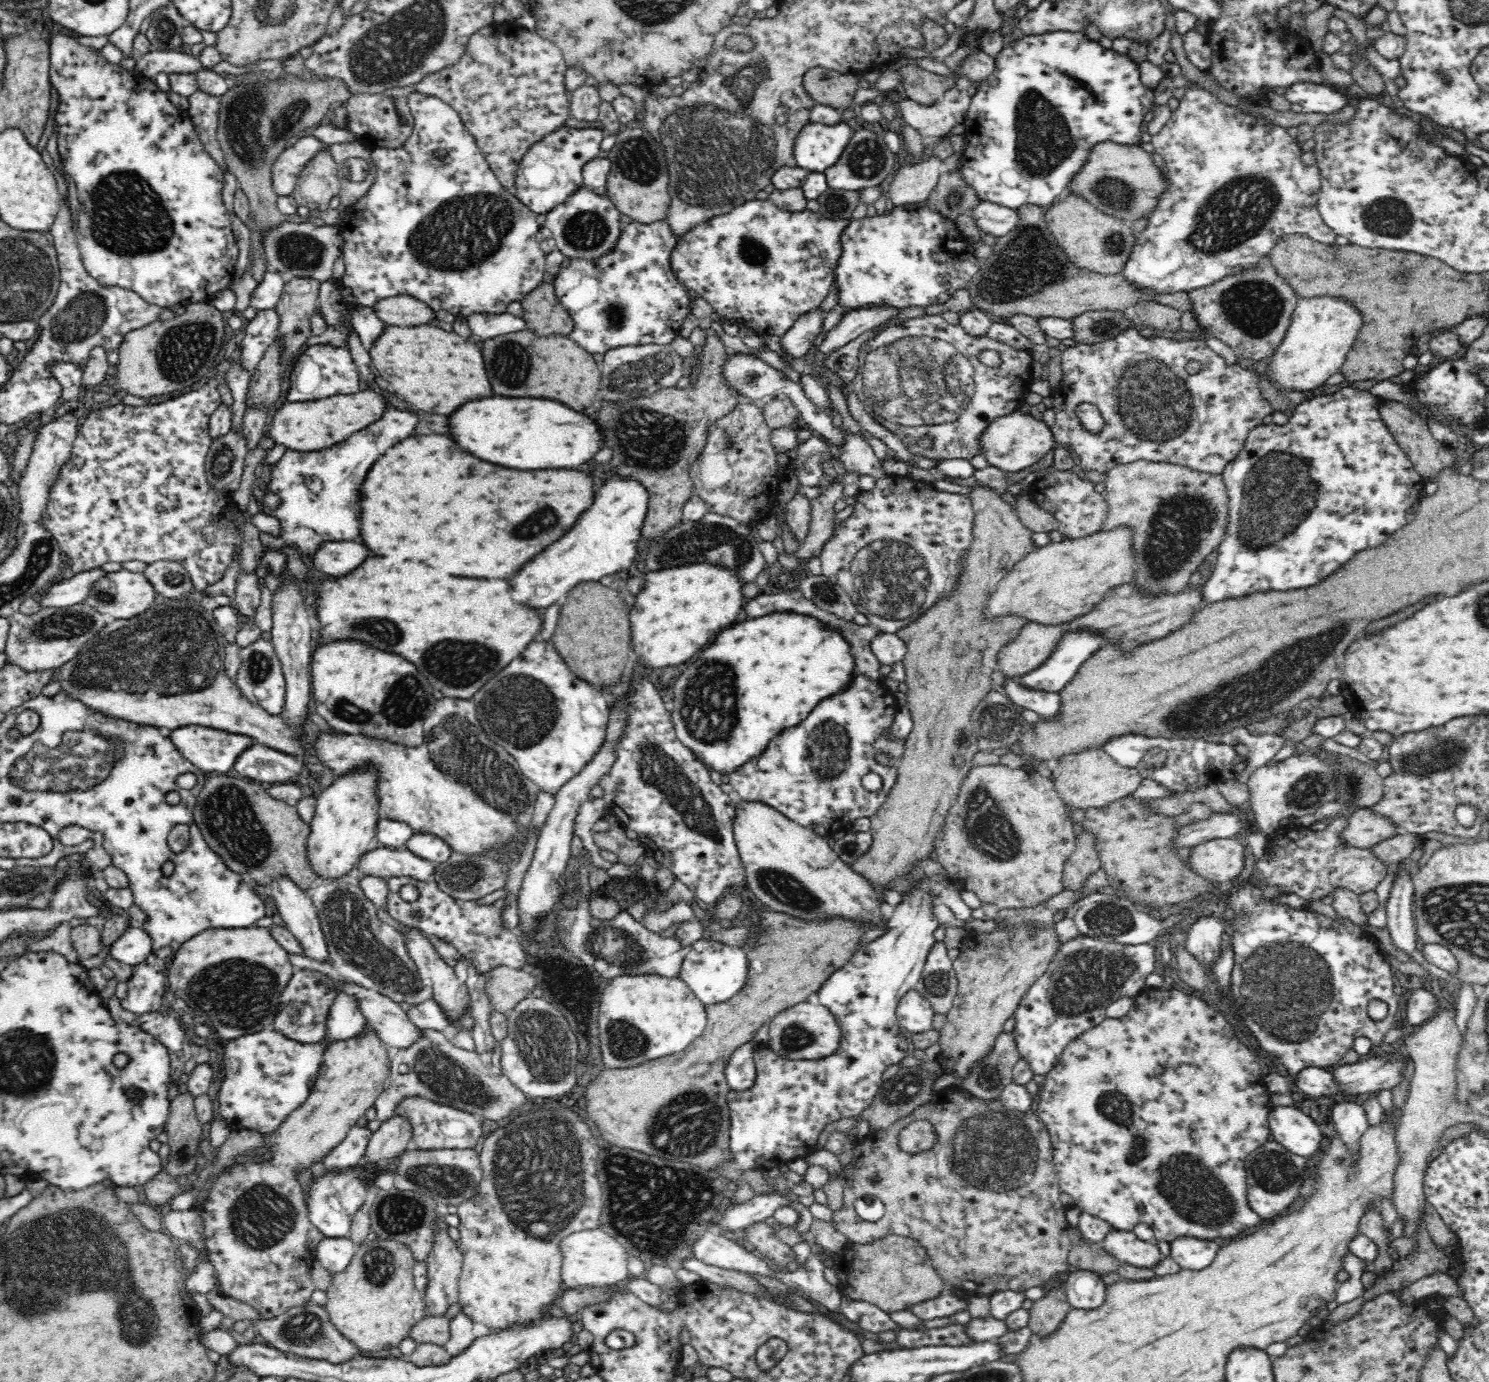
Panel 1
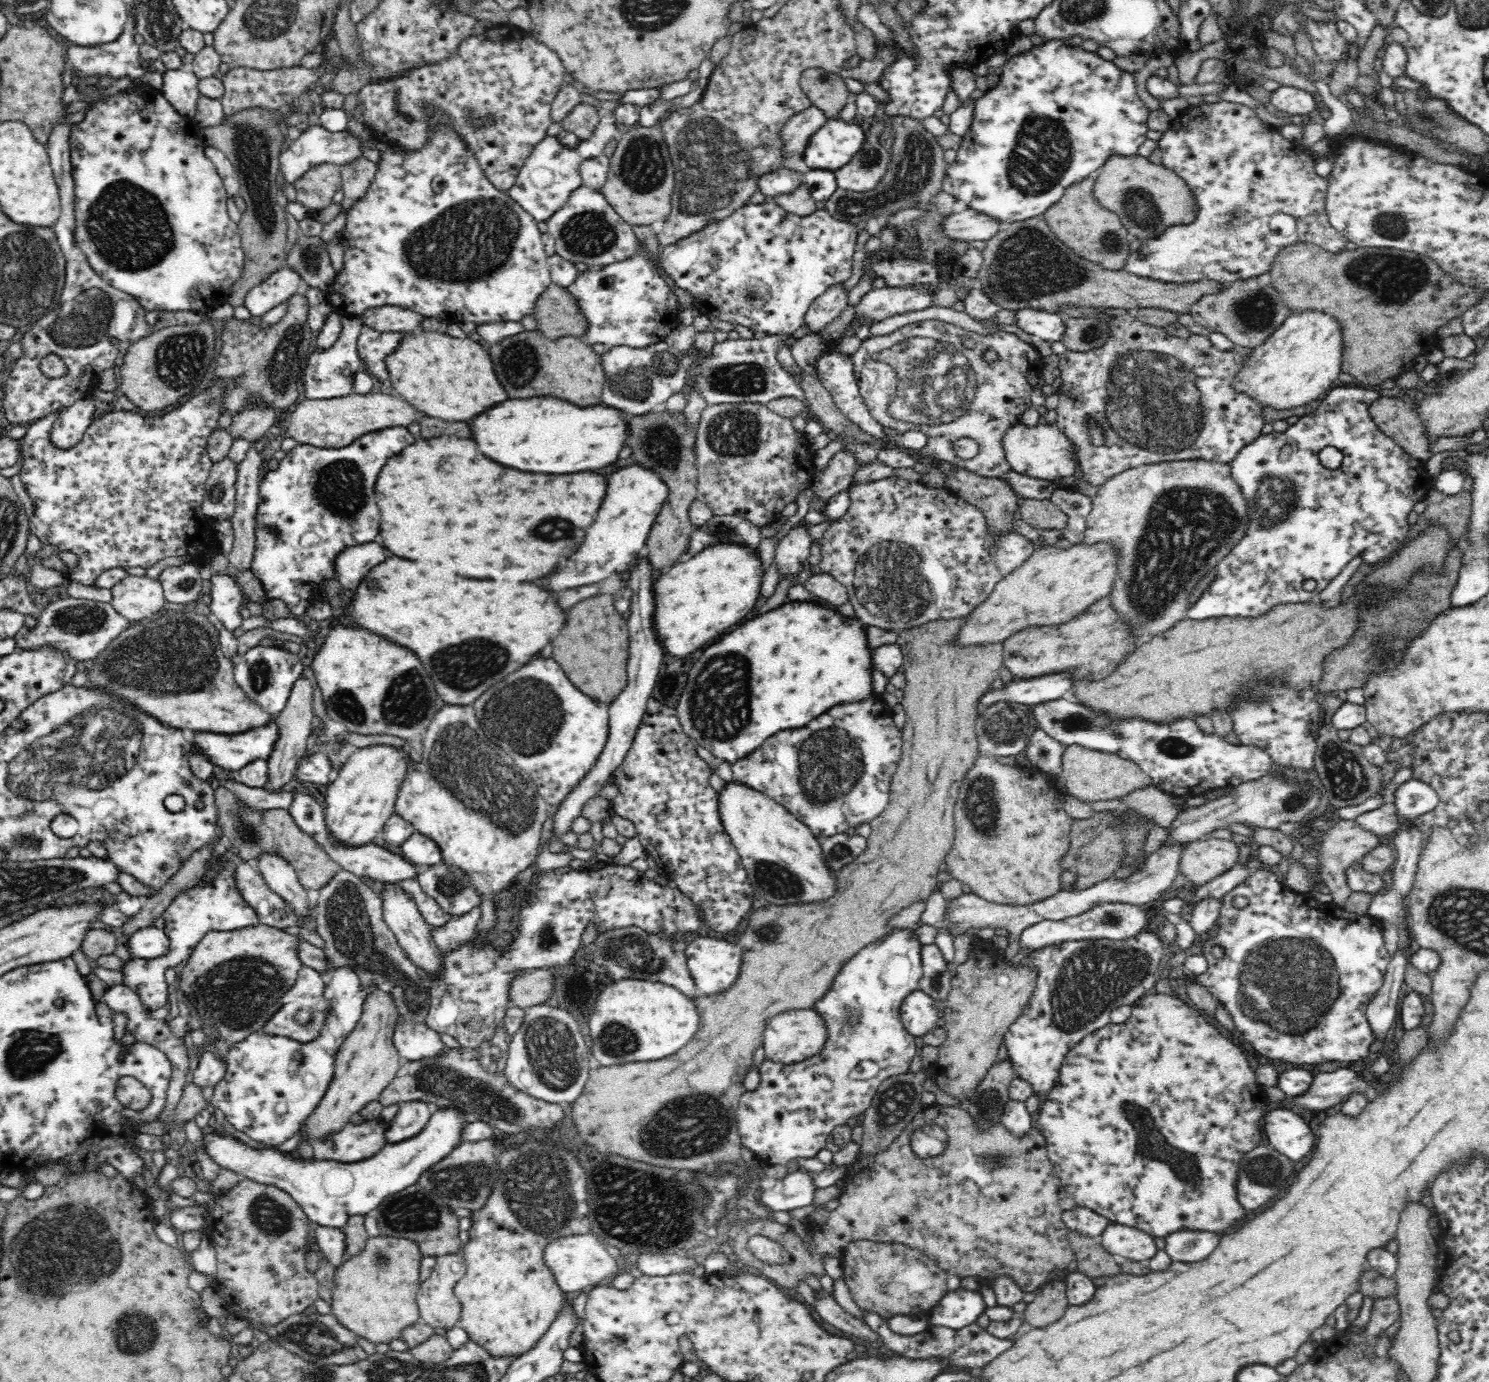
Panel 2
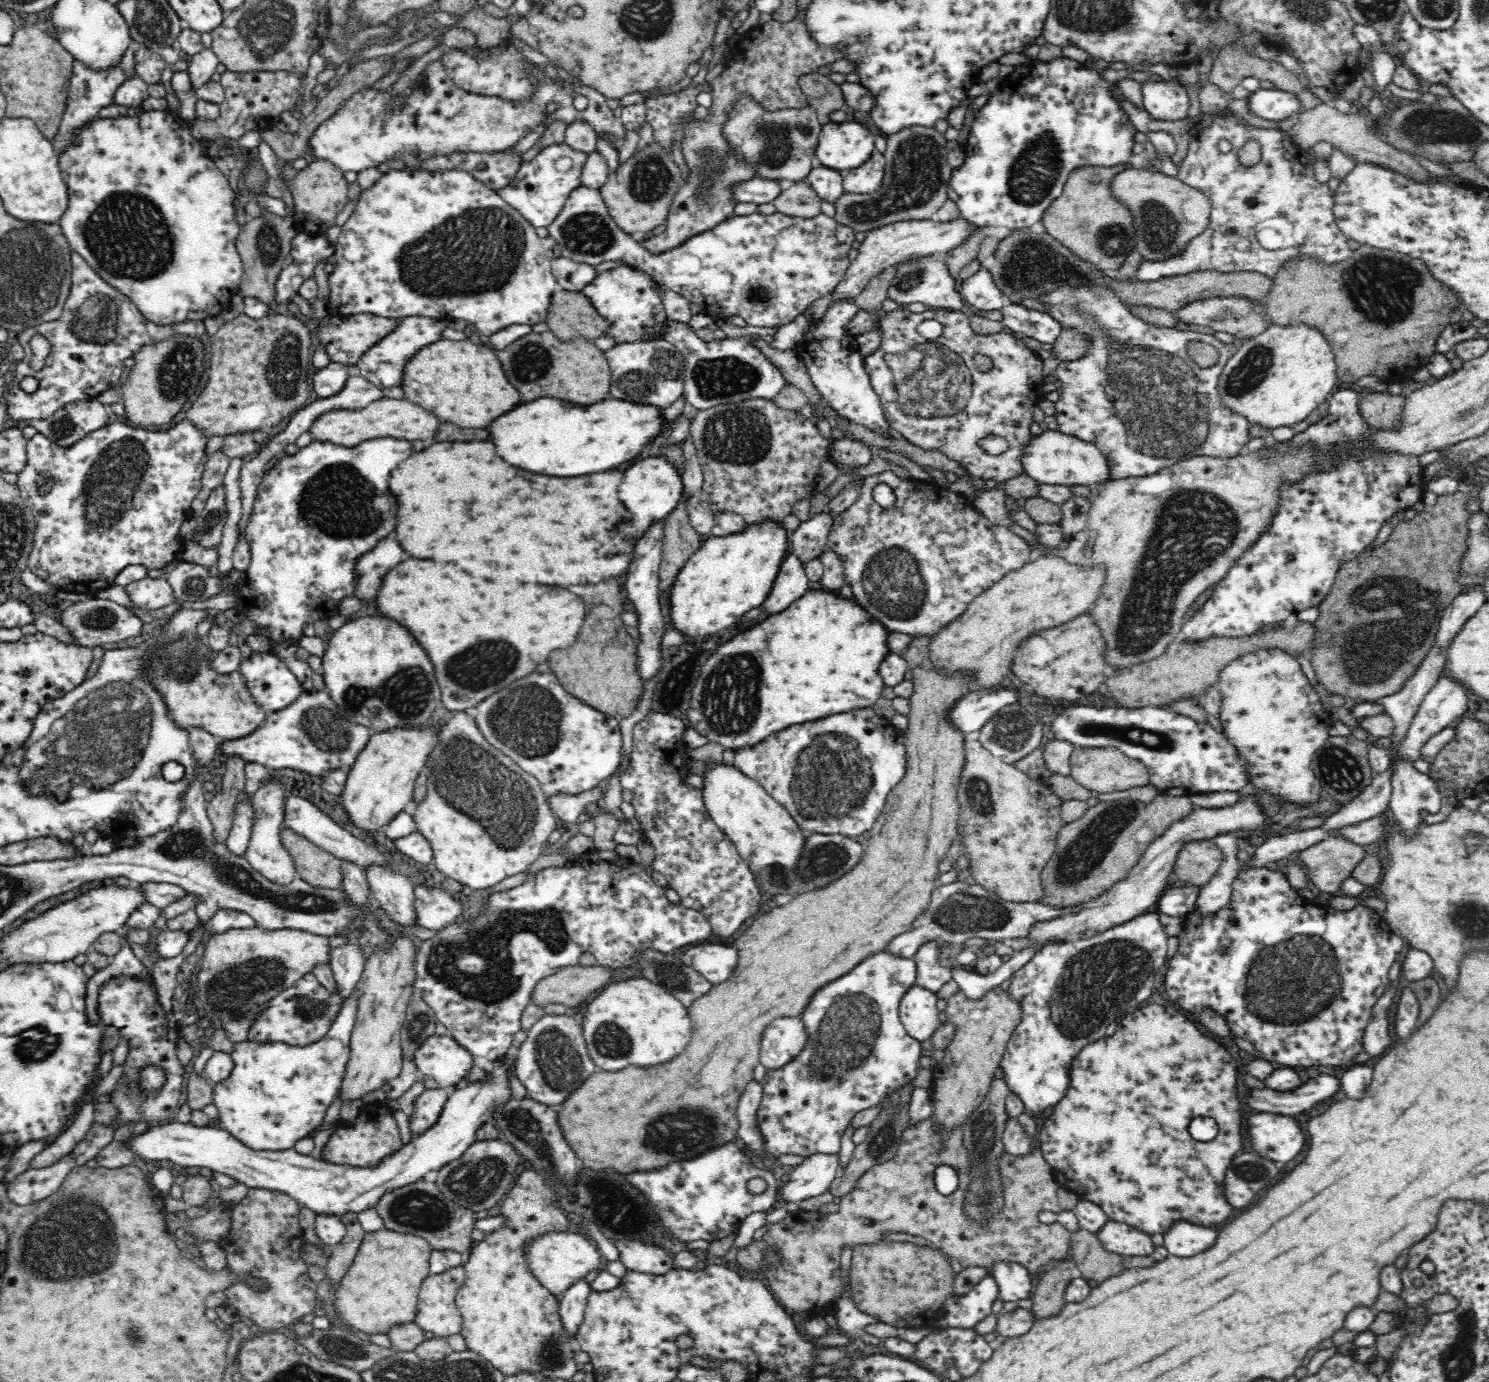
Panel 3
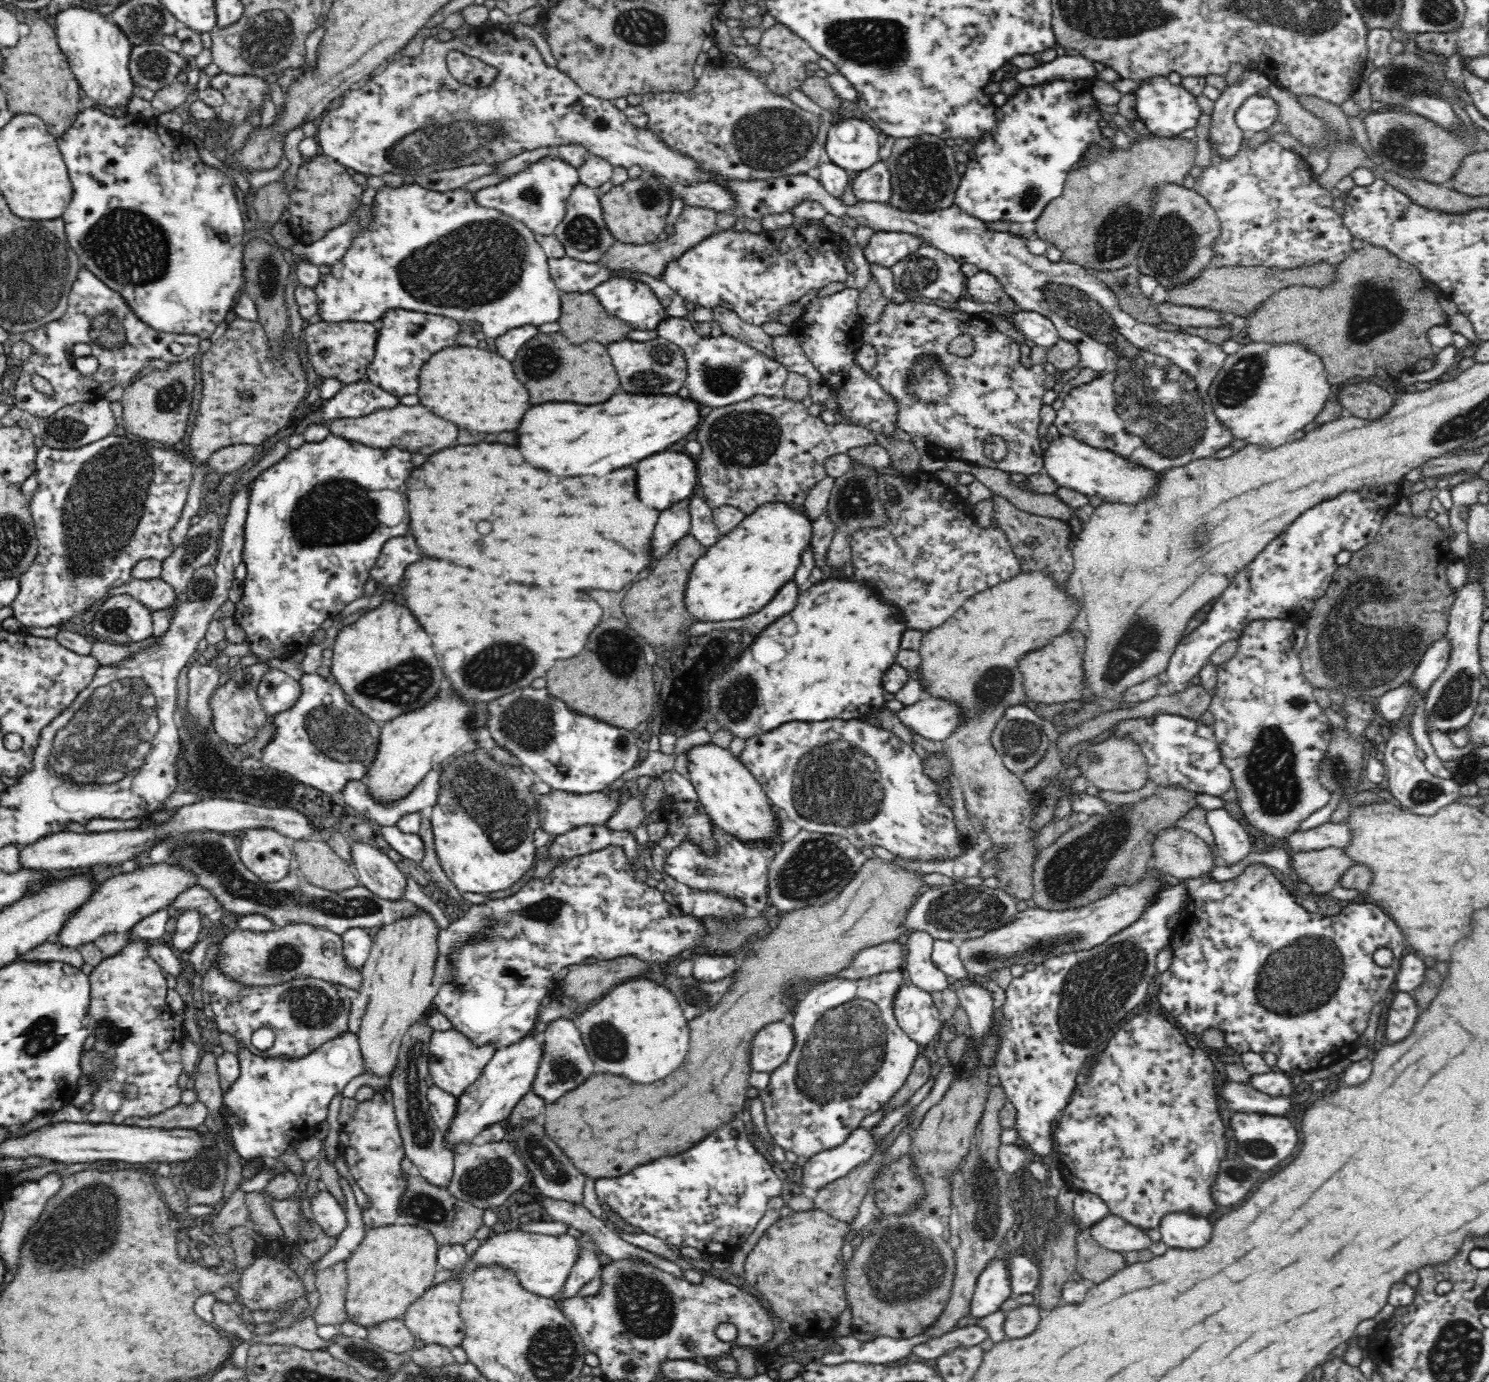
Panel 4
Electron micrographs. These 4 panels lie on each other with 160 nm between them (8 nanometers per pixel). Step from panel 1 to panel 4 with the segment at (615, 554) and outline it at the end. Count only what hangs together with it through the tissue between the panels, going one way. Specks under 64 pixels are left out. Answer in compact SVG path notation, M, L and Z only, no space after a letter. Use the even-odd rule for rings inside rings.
M660 452L650 458L644 458L636 464L638 472L638 494L646 506L656 510L666 510L672 504L684 500L698 491L698 466L697 458L690 458L688 454L680 452Z

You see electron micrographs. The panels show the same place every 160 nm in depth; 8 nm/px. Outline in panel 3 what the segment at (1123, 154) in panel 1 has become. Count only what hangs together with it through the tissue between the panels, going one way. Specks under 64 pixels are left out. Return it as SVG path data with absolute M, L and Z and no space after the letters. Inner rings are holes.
M1130 167L1113 178L1111 189L1112 194L1126 204L1134 215L1134 250L1142 255L1144 261L1158 262L1177 257L1209 225L1212 208L1210 199L1178 177Z

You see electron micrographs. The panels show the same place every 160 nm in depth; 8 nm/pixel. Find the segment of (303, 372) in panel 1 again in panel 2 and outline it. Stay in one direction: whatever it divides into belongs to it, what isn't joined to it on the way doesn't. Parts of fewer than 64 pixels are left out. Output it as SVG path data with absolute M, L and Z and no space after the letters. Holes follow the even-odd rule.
M360 315L342 316L342 330L335 344L328 350L314 350L306 359L304 369L304 392L307 399L322 400L348 396L352 394L354 376L362 370L360 355L357 351L357 340L361 333Z

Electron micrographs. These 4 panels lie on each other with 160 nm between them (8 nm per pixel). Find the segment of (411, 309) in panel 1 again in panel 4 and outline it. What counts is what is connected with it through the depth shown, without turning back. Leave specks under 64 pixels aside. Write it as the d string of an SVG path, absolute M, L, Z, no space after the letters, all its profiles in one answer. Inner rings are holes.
M326 322L308 325L302 332L302 341L310 359L312 379L336 379L342 386L367 378L367 368L375 355L378 326L376 322Z

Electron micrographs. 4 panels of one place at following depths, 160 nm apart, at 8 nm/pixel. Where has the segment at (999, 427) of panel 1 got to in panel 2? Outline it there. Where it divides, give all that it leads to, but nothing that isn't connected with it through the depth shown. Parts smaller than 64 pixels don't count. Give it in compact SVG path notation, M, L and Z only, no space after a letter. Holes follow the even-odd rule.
M1020 423L1014 428L1008 429L1003 444L1006 452L1006 460L1018 474L1028 478L1054 481L1059 479L1067 482L1082 466L1077 457L1074 445L1056 425L1040 423L1034 427L1028 427Z

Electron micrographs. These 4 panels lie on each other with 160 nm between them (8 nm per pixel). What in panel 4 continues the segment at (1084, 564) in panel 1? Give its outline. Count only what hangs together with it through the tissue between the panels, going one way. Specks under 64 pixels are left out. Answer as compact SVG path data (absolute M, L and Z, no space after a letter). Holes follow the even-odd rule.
M1030 571L1020 573L990 587L988 590L975 594L969 598L952 617L938 628L923 633L924 638L918 648L921 656L919 664L919 681L923 697L950 700L958 704L962 710L962 722L948 738L938 742L942 746L941 752L950 761L950 770L960 782L963 800L967 810L985 826L991 836L993 844L1004 846L1004 852L997 855L997 862L1001 862L999 871L995 874L1000 878L1002 890L1010 897L1030 902L1034 888L1032 884L1032 866L1037 854L1034 851L1034 832L1030 832L1032 818L1038 812L1042 797L1040 791L1030 793L1018 775L1010 772L1004 765L1002 757L992 744L992 733L998 721L1004 716L1010 706L1025 704L1023 676L1019 671L1019 660L1026 653L1045 647L1056 636L1068 631L1070 622L1078 614L1078 603L1066 595L1065 588L1060 589L1053 578L1044 571Z

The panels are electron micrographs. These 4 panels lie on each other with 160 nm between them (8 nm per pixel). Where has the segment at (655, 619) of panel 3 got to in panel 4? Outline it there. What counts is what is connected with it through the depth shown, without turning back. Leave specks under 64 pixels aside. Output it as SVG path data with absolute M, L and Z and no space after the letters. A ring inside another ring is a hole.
M693 495L686 500L674 504L670 510L664 510L658 518L658 524L654 528L652 536L652 556L655 560L664 557L670 549L691 534L690 503Z

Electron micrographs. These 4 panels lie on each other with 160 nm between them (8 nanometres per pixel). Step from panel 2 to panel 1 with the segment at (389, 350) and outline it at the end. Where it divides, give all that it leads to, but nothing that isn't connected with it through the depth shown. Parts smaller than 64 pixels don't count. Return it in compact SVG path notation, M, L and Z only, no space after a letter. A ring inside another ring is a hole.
M358 305L349 309L352 330L360 337L362 347L369 352L376 339L383 333L385 324L376 316L372 307Z

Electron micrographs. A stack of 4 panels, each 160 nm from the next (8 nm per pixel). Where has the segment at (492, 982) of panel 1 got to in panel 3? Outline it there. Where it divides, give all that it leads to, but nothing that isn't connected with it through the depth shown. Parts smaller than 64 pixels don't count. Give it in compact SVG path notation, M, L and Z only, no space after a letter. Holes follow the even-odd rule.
M569 965L556 974L543 978L533 990L533 1002L538 1006L563 1004L566 1007L584 1004L584 1000L612 982L614 970L600 965Z

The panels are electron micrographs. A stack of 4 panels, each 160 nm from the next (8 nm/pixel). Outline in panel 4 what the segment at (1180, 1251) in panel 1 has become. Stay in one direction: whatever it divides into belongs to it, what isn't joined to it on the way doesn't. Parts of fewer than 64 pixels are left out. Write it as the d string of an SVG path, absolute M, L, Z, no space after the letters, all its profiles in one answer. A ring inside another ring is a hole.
M1184 1211L1165 1214L1159 1224L1162 1240L1172 1248L1202 1248L1212 1236L1212 1224Z

